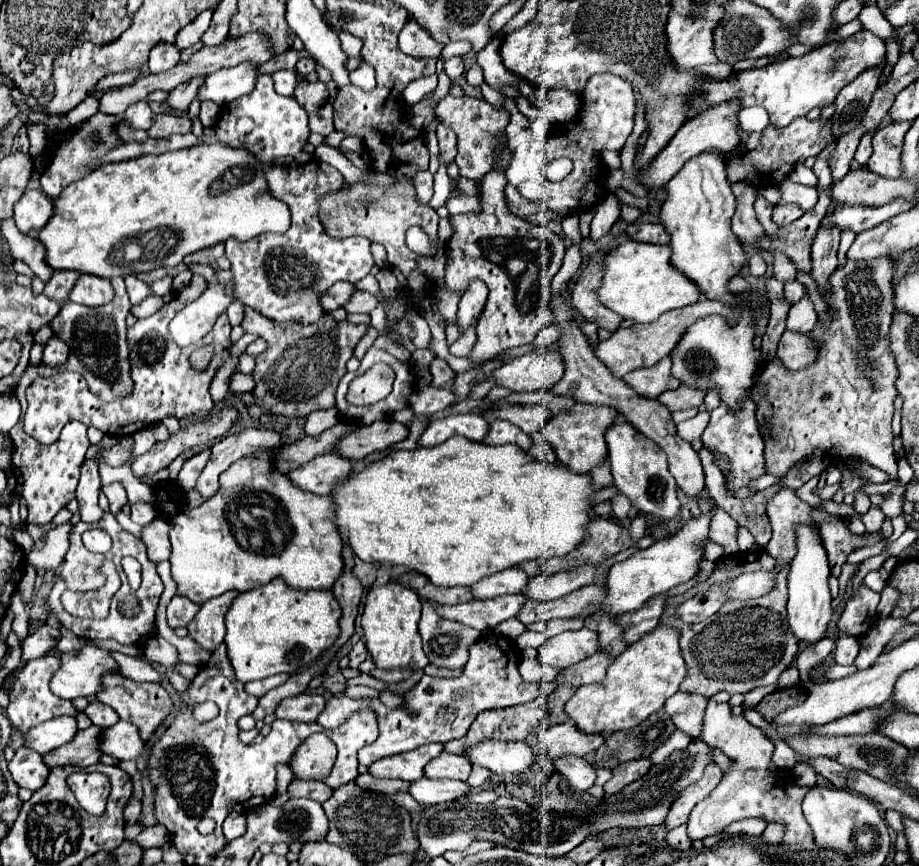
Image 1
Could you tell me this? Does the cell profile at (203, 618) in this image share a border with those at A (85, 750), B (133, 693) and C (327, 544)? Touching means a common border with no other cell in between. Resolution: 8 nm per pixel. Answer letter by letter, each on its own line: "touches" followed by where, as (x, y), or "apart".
A: apart
B: apart
C: touches (222, 593)

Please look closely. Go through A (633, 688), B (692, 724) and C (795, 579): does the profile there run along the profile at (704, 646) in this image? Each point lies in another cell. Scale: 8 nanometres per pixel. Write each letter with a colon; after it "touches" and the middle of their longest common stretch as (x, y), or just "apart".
A: touches (680, 648)
B: touches (694, 693)
C: touches (785, 605)

